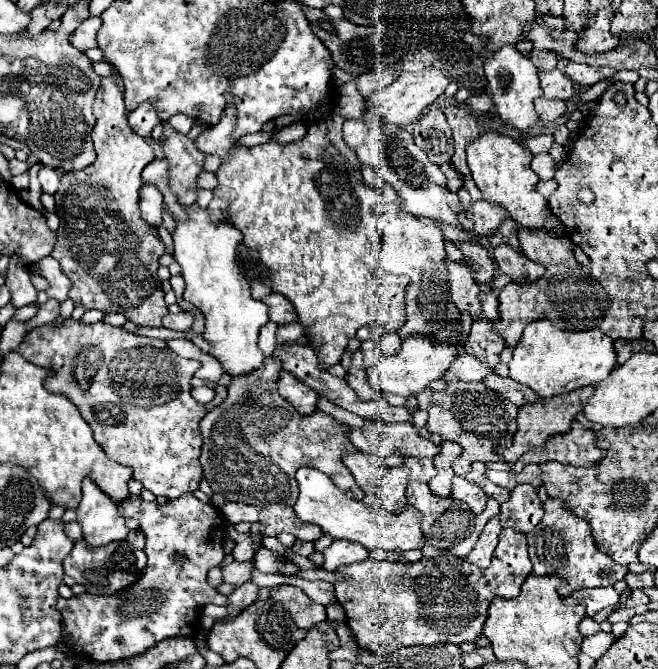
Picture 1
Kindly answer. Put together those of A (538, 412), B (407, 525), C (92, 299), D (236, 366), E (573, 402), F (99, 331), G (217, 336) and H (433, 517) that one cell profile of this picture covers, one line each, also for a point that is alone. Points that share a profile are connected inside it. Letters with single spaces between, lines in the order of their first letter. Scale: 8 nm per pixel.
A E
B
C
D G
F
H

